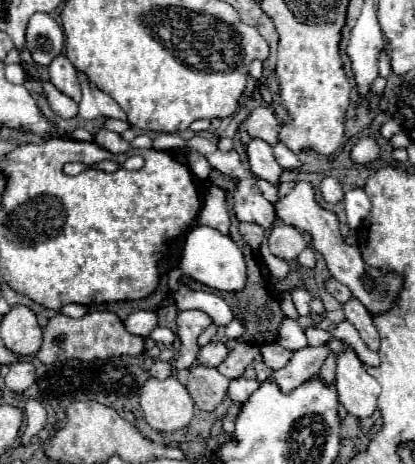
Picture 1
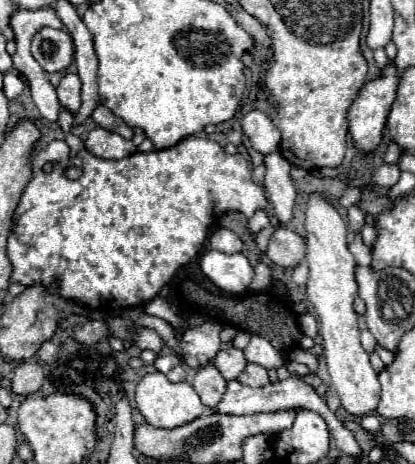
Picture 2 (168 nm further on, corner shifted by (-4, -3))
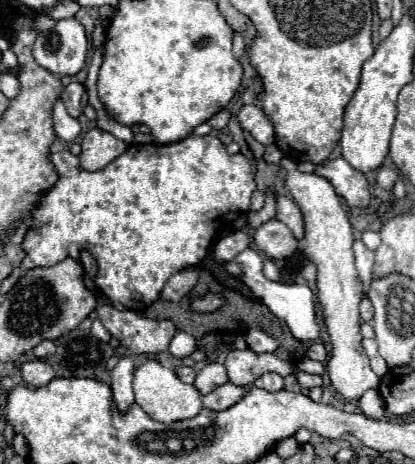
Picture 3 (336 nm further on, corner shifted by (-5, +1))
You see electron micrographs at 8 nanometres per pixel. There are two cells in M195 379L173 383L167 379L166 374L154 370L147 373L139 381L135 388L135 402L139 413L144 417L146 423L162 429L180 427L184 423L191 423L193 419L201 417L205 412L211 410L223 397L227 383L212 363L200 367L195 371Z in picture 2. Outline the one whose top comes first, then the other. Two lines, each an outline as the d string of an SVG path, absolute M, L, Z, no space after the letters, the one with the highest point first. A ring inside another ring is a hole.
M212 363L200 367L195 371L195 379L190 379L193 389L199 394L201 402L211 410L223 397L227 383Z
M156 370L141 378L135 388L134 396L136 408L145 422L162 429L172 429L184 423L191 423L193 419L209 411L208 407L201 402L199 394L193 389L191 381L173 383L167 379L166 374Z

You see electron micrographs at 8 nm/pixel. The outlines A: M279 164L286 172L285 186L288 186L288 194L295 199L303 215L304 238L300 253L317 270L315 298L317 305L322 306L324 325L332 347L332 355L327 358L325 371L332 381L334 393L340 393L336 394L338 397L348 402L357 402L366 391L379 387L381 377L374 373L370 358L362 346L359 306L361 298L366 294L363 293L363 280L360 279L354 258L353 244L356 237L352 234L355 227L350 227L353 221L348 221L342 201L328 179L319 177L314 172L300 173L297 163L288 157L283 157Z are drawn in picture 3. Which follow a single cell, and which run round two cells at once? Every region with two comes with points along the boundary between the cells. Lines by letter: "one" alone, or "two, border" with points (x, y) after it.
A: one

